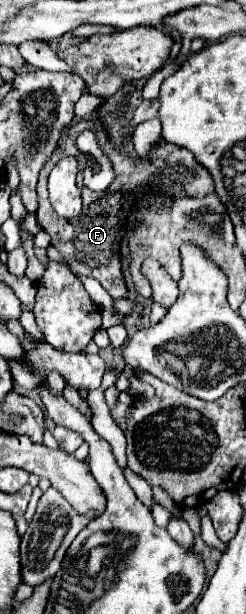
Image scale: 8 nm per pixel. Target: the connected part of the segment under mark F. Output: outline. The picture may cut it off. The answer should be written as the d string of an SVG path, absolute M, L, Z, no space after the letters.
M84 121L74 123L68 129L68 135L62 137L54 155L48 159L48 163L40 171L40 179L38 179L38 203L40 203L40 207L36 211L36 219L38 219L40 227L52 237L52 245L68 261L68 267L72 269L72 273L94 277L112 295L112 299L122 299L122 297L126 297L128 291L126 291L126 283L124 283L124 277L120 271L120 259L118 259L120 257L120 245L118 243L128 233L126 217L130 215L130 207L134 203L140 207L142 203L146 203L152 197L162 197L162 199L172 199L174 195L204 197L204 195L214 191L214 181L212 181L210 173L198 161L194 161L194 155L182 147L176 147L176 145L162 141L152 151L150 157L128 159L128 157L120 155L114 149L114 145L110 145L110 141L108 141L108 155L110 155L110 161L114 163L114 169L116 169L116 181L112 183L112 187L108 187L102 193L93 192L94 207L82 209L82 213L78 217L62 219L54 213L54 209L48 201L46 183L48 183L50 167L54 163L58 163L62 157L78 157L78 149L76 149L74 141L84 129L94 129L94 133L102 141L102 135L106 135L106 127L98 121L90 121L90 125L92 127L84 127Z

